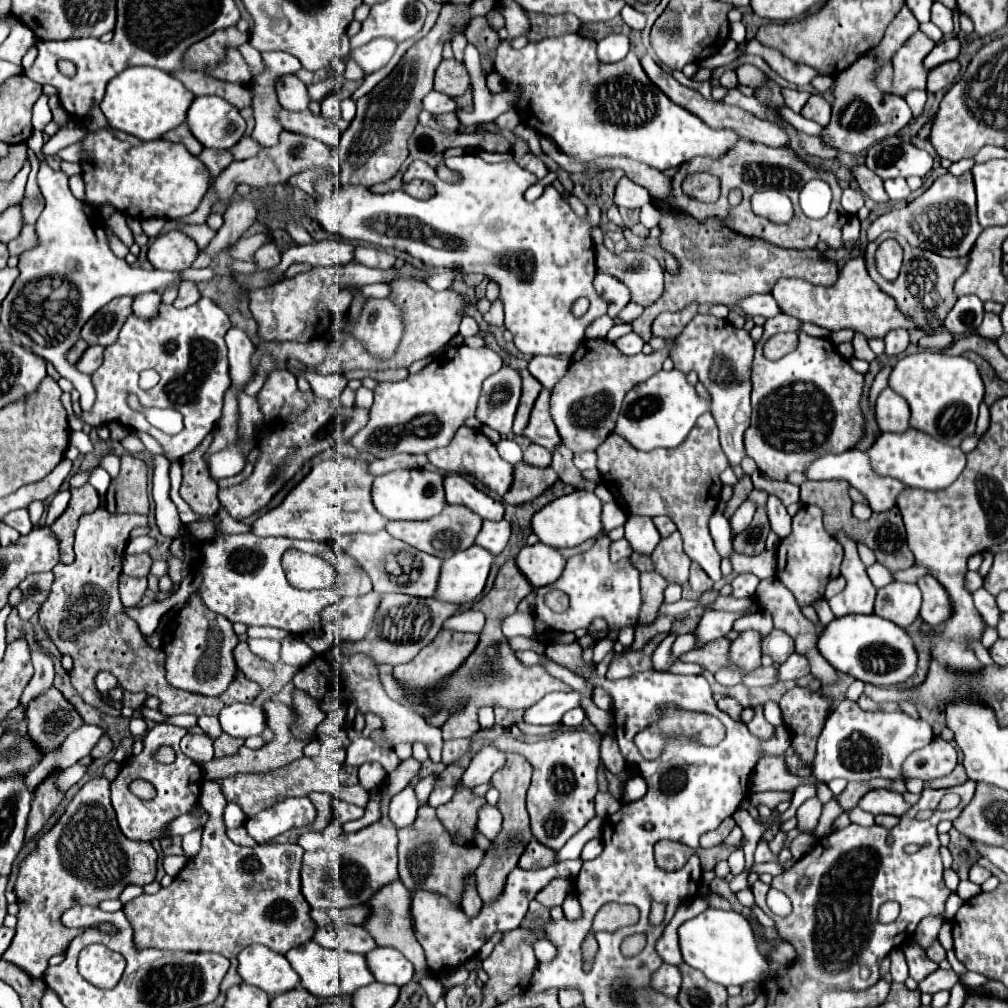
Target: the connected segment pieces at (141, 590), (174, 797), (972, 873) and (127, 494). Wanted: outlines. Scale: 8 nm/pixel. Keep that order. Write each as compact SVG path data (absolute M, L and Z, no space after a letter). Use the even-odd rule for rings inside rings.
M121 574L119 578L119 594L121 594L121 602L123 606L131 608L137 606L141 602L141 598L145 596L147 590L147 578L132 578Z
M155 724L147 736L143 738L143 750L141 754L129 758L123 766L119 776L111 782L111 802L113 808L117 812L117 822L121 832L129 838L129 840L141 840L141 842L153 842L153 840L161 840L165 834L165 828L171 820L175 820L181 814L189 814L197 802L199 802L199 794L201 794L201 782L203 782L203 770L201 766L197 766L191 758L187 758L180 750L181 738L187 734L185 728L177 728L177 726L169 726L169 724ZM157 746L171 746L175 750L176 758L173 764L159 764L155 762L153 756L153 748ZM133 780L145 780L151 782L157 790L157 796L153 800L139 800L135 794L131 794L129 784Z
M973 864L973 866L971 866L971 870L969 870L969 880L971 880L971 882L975 882L975 884L983 884L989 876L991 876L991 874L989 874L989 870L981 868L979 864Z
M131 454L121 456L121 472L113 480L115 512L149 512L147 464Z

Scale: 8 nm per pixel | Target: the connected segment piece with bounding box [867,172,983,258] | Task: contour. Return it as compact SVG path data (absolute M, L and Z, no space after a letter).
M965 172L961 176L943 174L939 176L927 192L919 198L909 202L905 208L889 210L887 214L879 216L867 230L869 238L877 238L883 232L897 232L907 238L911 246L919 246L925 250L933 250L941 256L967 256L981 234L981 226L977 222L975 210L975 184L973 174Z

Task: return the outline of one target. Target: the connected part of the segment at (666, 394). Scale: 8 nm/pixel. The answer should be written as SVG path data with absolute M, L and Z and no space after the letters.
M661 370L627 392L621 406L621 414L617 418L615 434L619 434L633 448L643 452L655 448L675 448L683 442L683 436L691 432L697 418L707 410L709 410L709 402L697 396L695 388L687 382L683 372Z

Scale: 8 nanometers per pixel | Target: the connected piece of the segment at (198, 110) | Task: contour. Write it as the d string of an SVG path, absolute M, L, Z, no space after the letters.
M219 96L195 98L187 112L187 124L203 148L227 150L245 134L245 120L239 110Z

